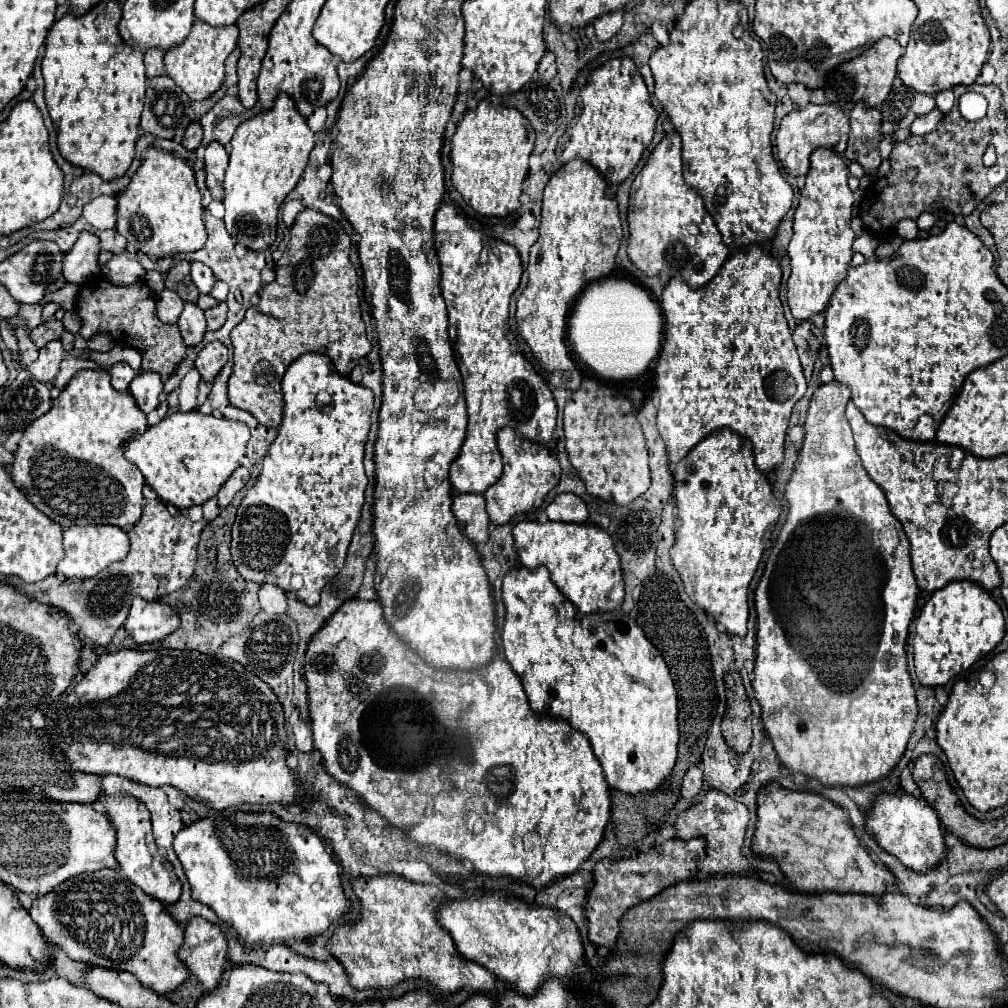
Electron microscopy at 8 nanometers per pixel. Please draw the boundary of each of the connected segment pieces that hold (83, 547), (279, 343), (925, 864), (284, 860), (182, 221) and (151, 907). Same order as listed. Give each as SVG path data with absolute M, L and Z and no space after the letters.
M72 525L64 529L64 559L58 563L58 573L68 579L90 579L108 565L124 559L130 551L128 535L114 525Z
M304 209L298 213L294 225L290 227L290 241L276 261L274 273L276 279L260 291L260 303L246 311L244 321L240 321L230 337L234 347L234 371L228 381L228 399L234 407L252 413L262 425L278 427L282 421L282 393L280 381L292 361L296 361L304 353L324 353L332 359L338 373L350 375L350 371L366 357L372 349L370 341L366 339L364 323L360 317L360 303L358 303L358 275L350 263L350 237L342 229L338 221L332 217Z
M908 793L878 797L874 809L866 817L866 831L886 853L894 855L916 873L928 873L930 869L936 869L948 855L944 827L936 811L924 799L916 799Z
M236 811L232 815L224 815L224 817L206 817L200 819L192 825L186 825L174 839L174 851L184 867L184 873L188 877L190 889L192 889L192 899L212 907L212 911L220 917L220 921L224 925L232 927L232 933L236 935L238 941L242 941L244 949L254 951L254 949L268 949L272 945L288 945L290 941L312 941L314 937L322 935L332 923L340 921L346 913L352 911L352 903L350 899L344 897L344 889L340 883L340 867L336 865L336 859L332 857L332 853L326 849L326 843L320 839L320 835L314 829L308 829L308 825L296 825L296 823L286 823L282 821L278 815L266 811L266 813L244 813L244 811Z
M148 147L142 165L134 173L130 185L126 191L122 191L118 197L118 221L116 221L116 231L128 239L128 251L142 251L148 257L160 259L160 257L172 257L176 253L186 253L186 251L198 251L206 243L206 227L204 227L204 207L200 203L202 195L196 187L194 171L192 167L176 157L170 151L164 151L160 147Z
M100 869L66 879L54 891L34 899L30 917L44 937L70 959L128 971L156 993L174 991L188 977L188 969L176 957L184 939L182 925L168 917L168 909L158 899L132 885L118 869Z

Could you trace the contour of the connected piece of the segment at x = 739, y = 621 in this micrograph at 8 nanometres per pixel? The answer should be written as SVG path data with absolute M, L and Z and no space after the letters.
M728 429L708 435L676 465L674 497L682 525L676 531L670 559L680 573L684 589L698 607L712 613L726 633L744 637L748 585L780 515L780 503L772 495L766 475L754 465L750 441Z

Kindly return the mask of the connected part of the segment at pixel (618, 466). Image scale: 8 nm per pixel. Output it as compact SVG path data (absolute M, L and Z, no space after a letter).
M586 377L564 409L566 451L586 491L606 503L628 505L650 487L648 451L628 397L594 377Z

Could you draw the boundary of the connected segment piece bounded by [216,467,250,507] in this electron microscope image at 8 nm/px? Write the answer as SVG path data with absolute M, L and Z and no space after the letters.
M238 467L232 475L230 475L230 479L220 487L220 491L218 491L218 505L220 507L226 507L232 499L234 499L234 495L248 483L248 479L250 479L250 473L248 473L248 469L244 469L244 467Z

